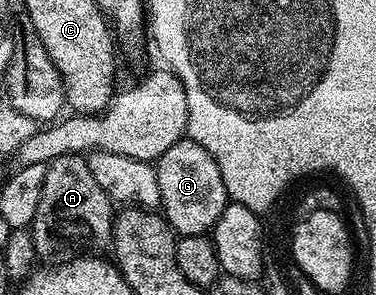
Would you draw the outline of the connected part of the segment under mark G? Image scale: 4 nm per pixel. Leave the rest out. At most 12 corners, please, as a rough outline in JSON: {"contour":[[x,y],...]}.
{"contour":[[190,138],[155,162],[172,233],[210,233],[229,203]]}

